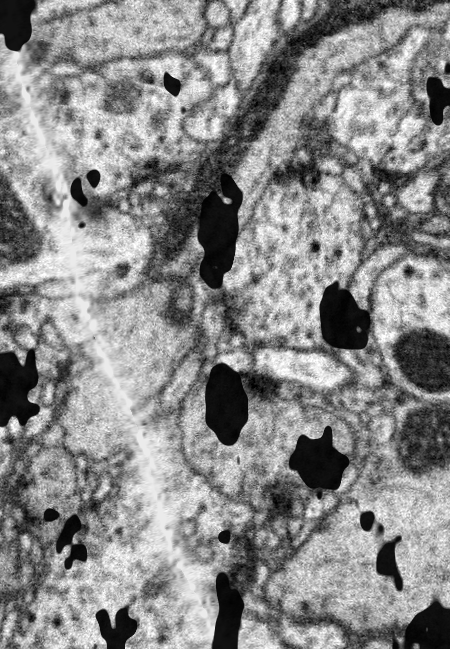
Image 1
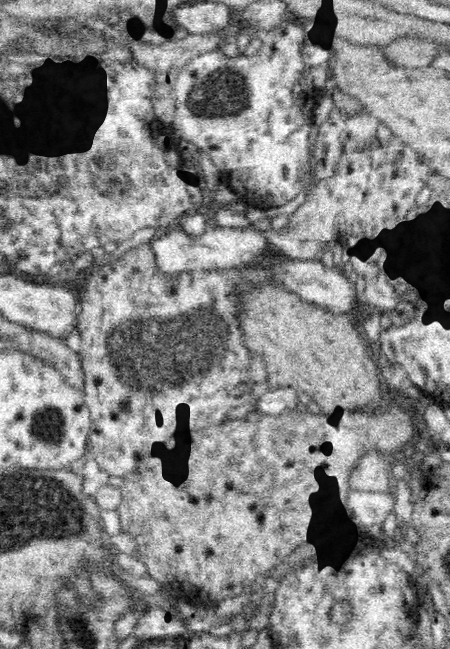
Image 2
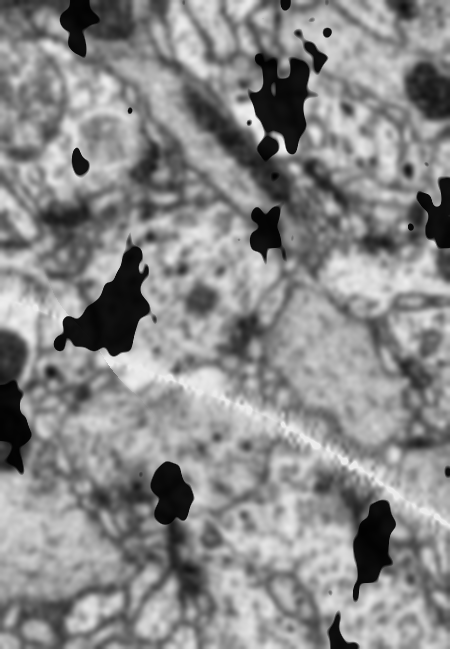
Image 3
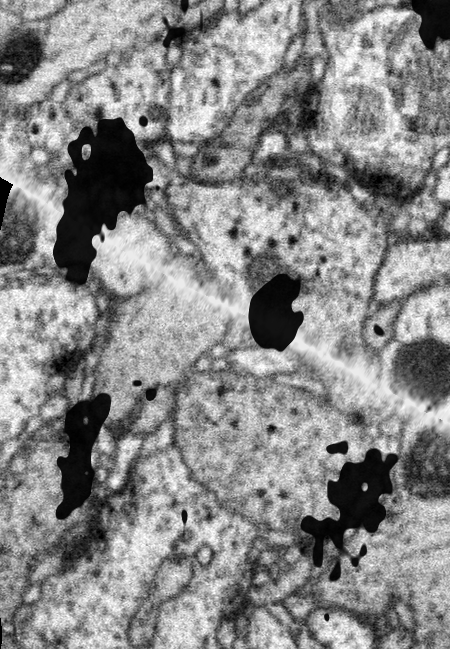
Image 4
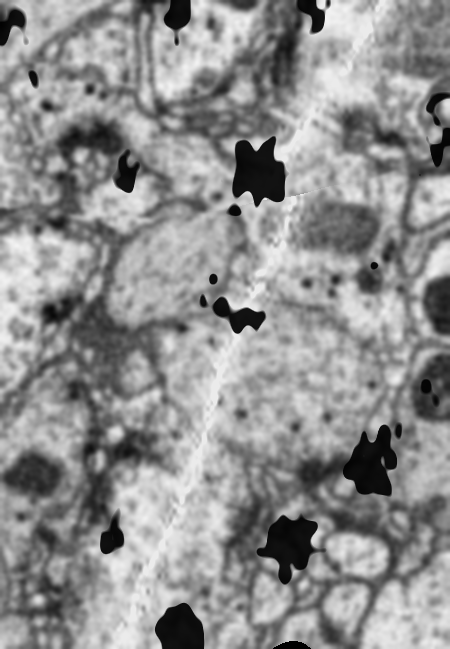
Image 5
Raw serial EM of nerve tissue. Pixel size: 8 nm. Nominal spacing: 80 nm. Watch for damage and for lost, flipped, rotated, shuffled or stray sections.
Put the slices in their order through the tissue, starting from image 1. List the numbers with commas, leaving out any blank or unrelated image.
1, 3, 4, 5, 2

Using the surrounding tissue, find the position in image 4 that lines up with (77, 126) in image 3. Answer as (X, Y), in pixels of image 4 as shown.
(380, 97)

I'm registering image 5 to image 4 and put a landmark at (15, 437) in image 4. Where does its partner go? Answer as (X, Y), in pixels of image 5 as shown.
(13, 386)

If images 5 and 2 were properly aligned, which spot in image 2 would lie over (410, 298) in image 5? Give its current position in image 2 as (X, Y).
(89, 421)

